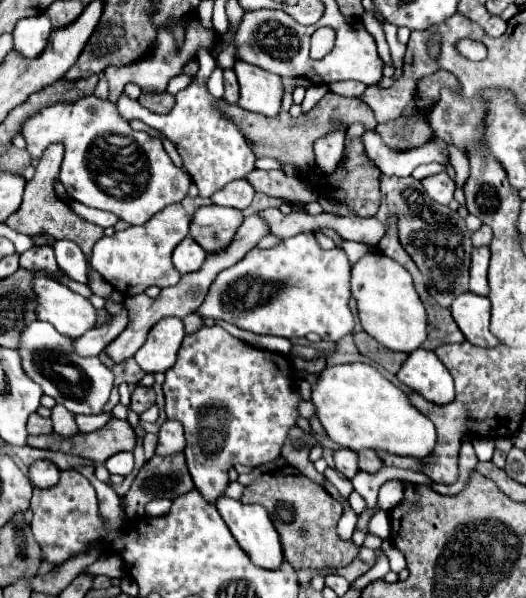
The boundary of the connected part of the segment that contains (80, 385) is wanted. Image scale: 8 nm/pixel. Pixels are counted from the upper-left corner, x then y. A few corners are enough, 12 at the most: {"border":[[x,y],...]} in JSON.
{"border":[[46,321],[20,333],[24,373],[72,413],[102,413],[114,375]]}

